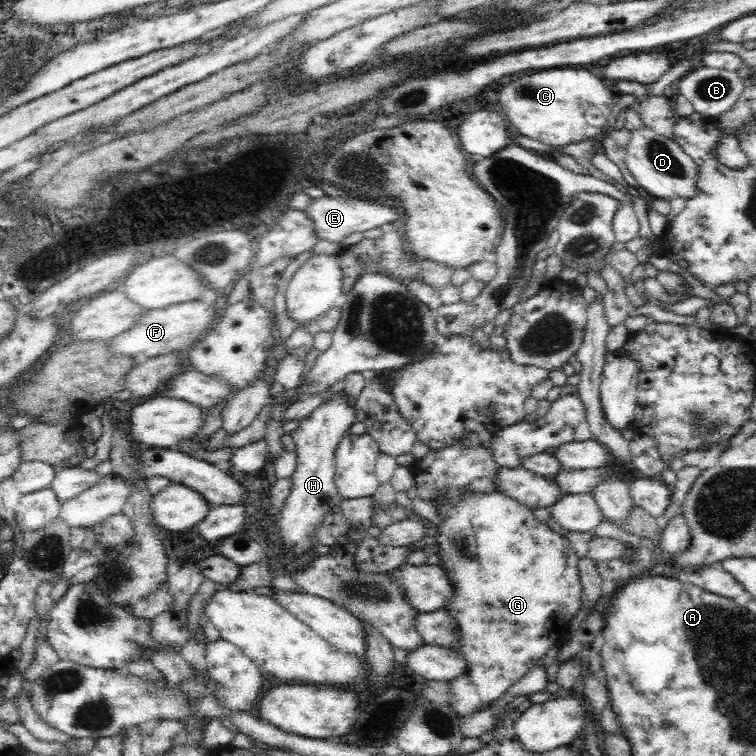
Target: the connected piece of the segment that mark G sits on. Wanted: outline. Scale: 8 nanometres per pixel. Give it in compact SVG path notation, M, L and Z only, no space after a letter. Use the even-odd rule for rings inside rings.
M498 491L492 493L461 493L452 498L440 498L440 502L432 502L434 509L436 509L439 522L434 525L438 532L434 536L437 547L436 554L439 556L438 565L444 568L444 573L448 575L450 583L452 583L452 598L448 604L444 604L442 608L450 613L450 617L457 622L460 630L460 636L456 642L452 642L452 651L456 651L458 655L462 656L464 663L466 663L466 670L448 680L448 704L454 709L454 713L458 715L460 720L477 713L486 708L490 703L494 702L499 696L502 696L508 688L515 682L518 682L532 666L538 664L538 660L546 654L550 646L560 645L564 637L568 634L569 622L578 614L582 604L583 584L580 583L580 575L578 570L579 556L574 552L570 541L562 537L562 535L552 531L548 525L542 524L534 517L533 510L526 505L520 504L517 500L510 498Z

